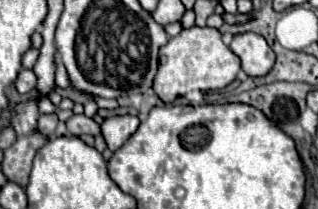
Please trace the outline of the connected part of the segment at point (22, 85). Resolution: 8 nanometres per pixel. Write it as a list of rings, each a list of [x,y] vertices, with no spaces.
[[[20,70],[18,80],[16,80],[16,90],[20,94],[28,94],[34,88],[36,88],[36,74],[34,74],[34,70]]]

